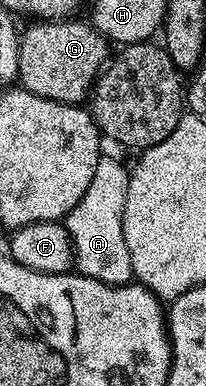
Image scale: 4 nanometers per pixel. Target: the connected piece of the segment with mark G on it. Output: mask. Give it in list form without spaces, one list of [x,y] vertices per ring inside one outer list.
[[[37,21],[23,29],[17,42],[20,88],[64,105],[81,105],[90,96],[97,74],[110,60],[111,45],[92,24],[82,21]]]

